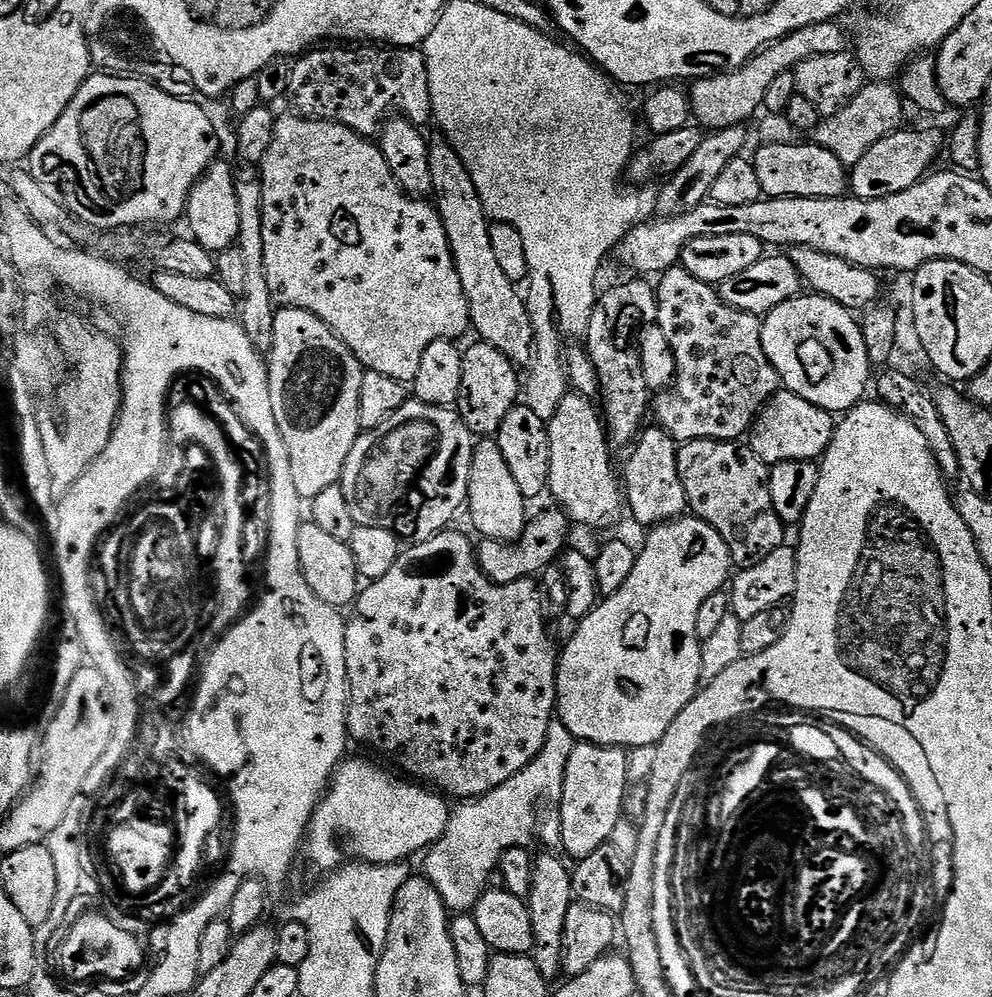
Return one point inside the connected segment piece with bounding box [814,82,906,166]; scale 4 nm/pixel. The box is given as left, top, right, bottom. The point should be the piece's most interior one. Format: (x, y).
(875, 112)

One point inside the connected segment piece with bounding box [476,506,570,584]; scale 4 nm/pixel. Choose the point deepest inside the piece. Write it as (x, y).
(545, 537)

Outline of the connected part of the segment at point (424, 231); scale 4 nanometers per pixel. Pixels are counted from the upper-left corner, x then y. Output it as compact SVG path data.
M299 114L291 115L277 115L274 142L270 142L270 150L266 150L264 163L258 168L258 179L264 185L262 246L266 250L266 282L270 282L272 299L280 308L301 308L314 313L319 320L326 322L326 326L330 326L330 330L335 332L340 341L356 355L358 362L367 371L386 374L386 378L395 380L415 381L418 366L422 366L422 354L426 354L426 346L430 346L430 342L439 340L459 341L459 336L464 331L469 331L472 322L466 294L462 290L462 278L458 278L458 270L454 266L442 218L427 199L409 196L400 187L394 174L390 172L390 166L386 166L386 158L379 143L333 120L314 120Z

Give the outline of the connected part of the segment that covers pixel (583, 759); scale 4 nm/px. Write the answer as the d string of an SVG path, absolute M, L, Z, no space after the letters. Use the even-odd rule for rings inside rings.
M578 742L574 750L570 750L570 762L566 762L566 778L560 796L560 840L572 858L581 860L598 846L609 843L614 826L625 815L625 800L629 794L630 783L627 778L629 753L623 748L607 748L601 744L585 744Z

